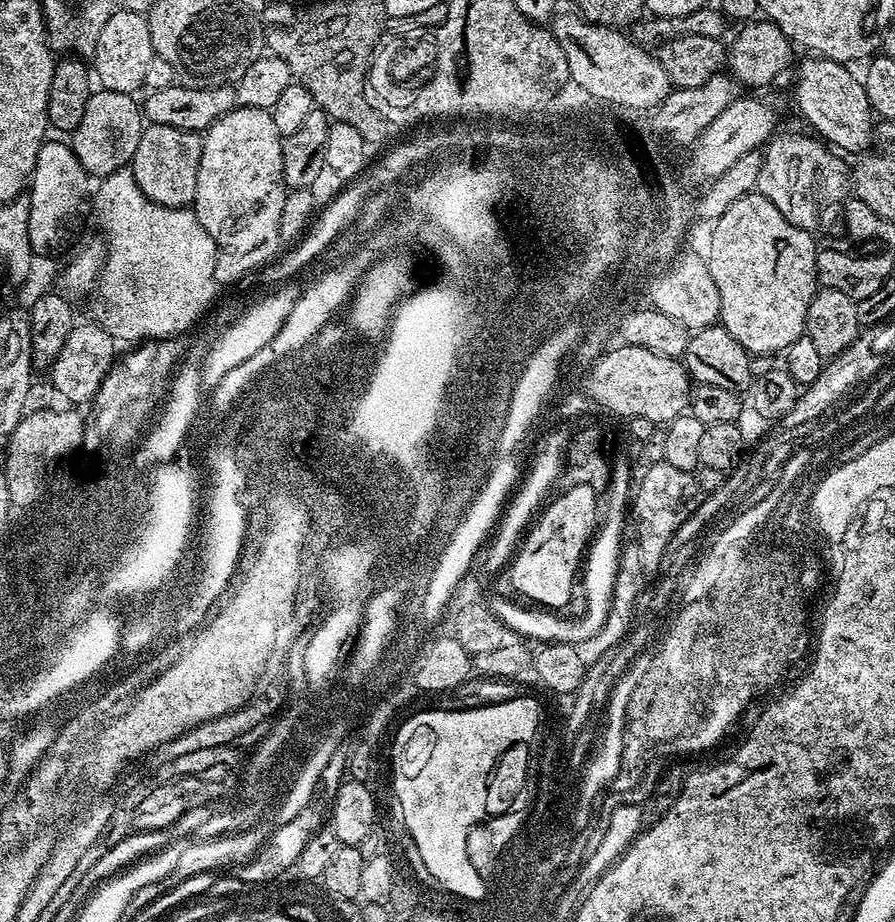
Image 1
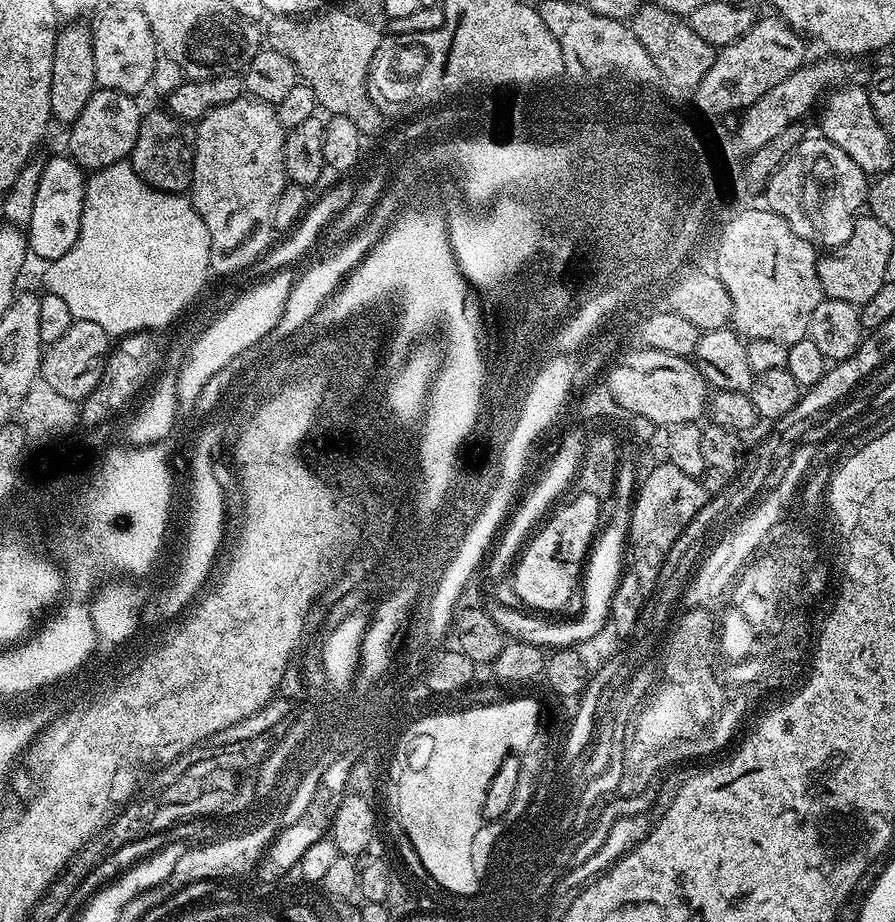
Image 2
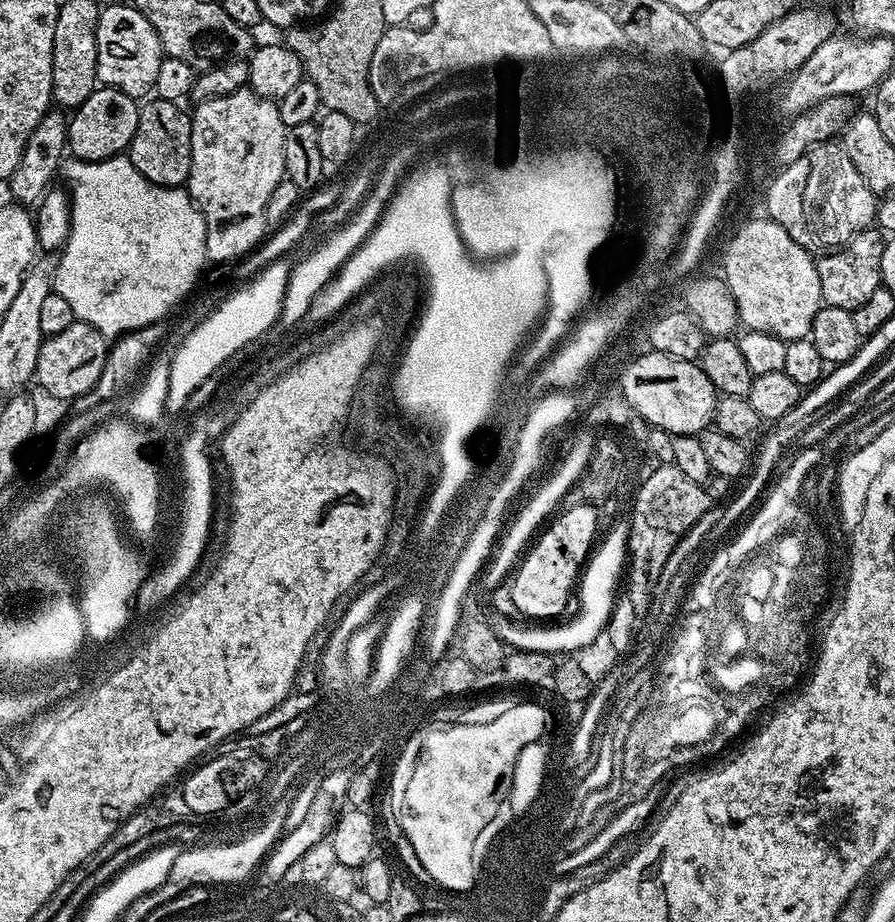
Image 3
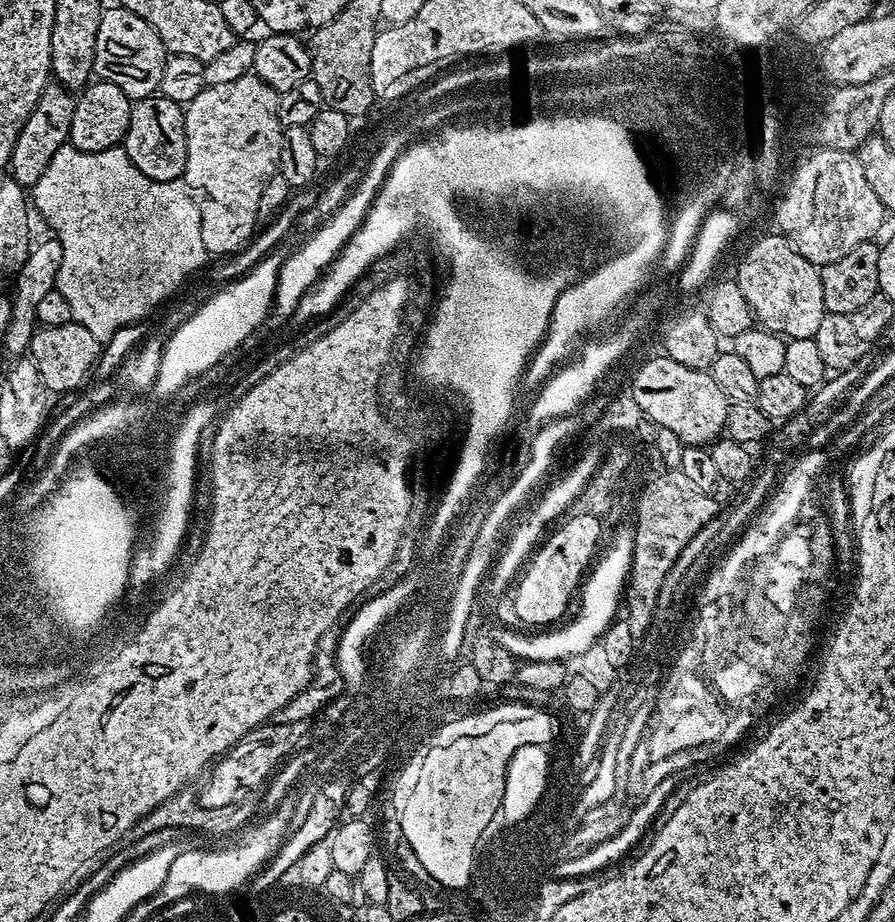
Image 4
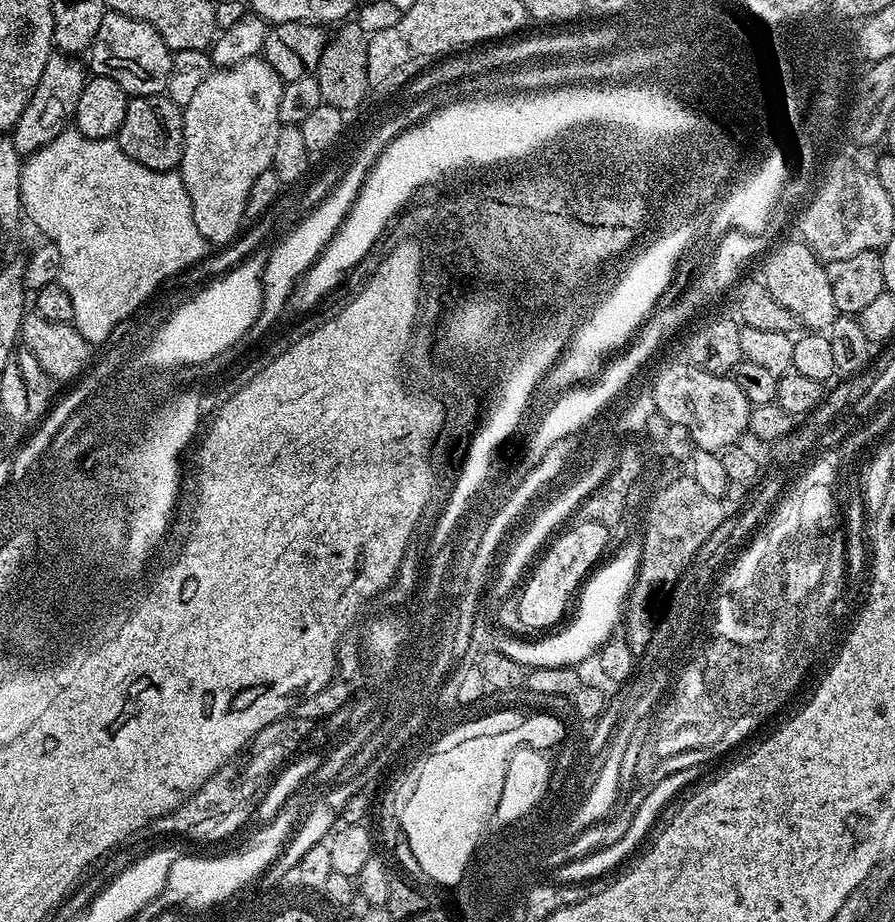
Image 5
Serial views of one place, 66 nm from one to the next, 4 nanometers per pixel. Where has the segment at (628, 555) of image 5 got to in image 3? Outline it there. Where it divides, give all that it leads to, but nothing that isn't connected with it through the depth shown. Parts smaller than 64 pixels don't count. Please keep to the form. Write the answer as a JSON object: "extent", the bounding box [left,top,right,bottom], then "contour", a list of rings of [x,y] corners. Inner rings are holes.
{"extent":[492,522,628,654],"contour":[[[621,522],[616,524],[599,541],[598,547],[591,553],[588,563],[592,566],[592,572],[588,573],[588,580],[579,577],[578,580],[578,610],[571,617],[572,628],[566,628],[562,622],[556,626],[560,632],[547,632],[544,626],[537,628],[523,628],[520,624],[515,624],[512,620],[493,619],[492,628],[499,632],[499,637],[503,645],[512,650],[538,650],[539,652],[551,652],[553,654],[575,654],[580,648],[586,647],[588,643],[594,642],[600,632],[605,631],[608,618],[612,611],[608,608],[608,592],[618,592],[618,588],[613,586],[612,580],[621,583],[622,573],[626,568],[626,557],[628,554],[628,525]],[[588,584],[592,584],[592,604],[588,604]]]}

